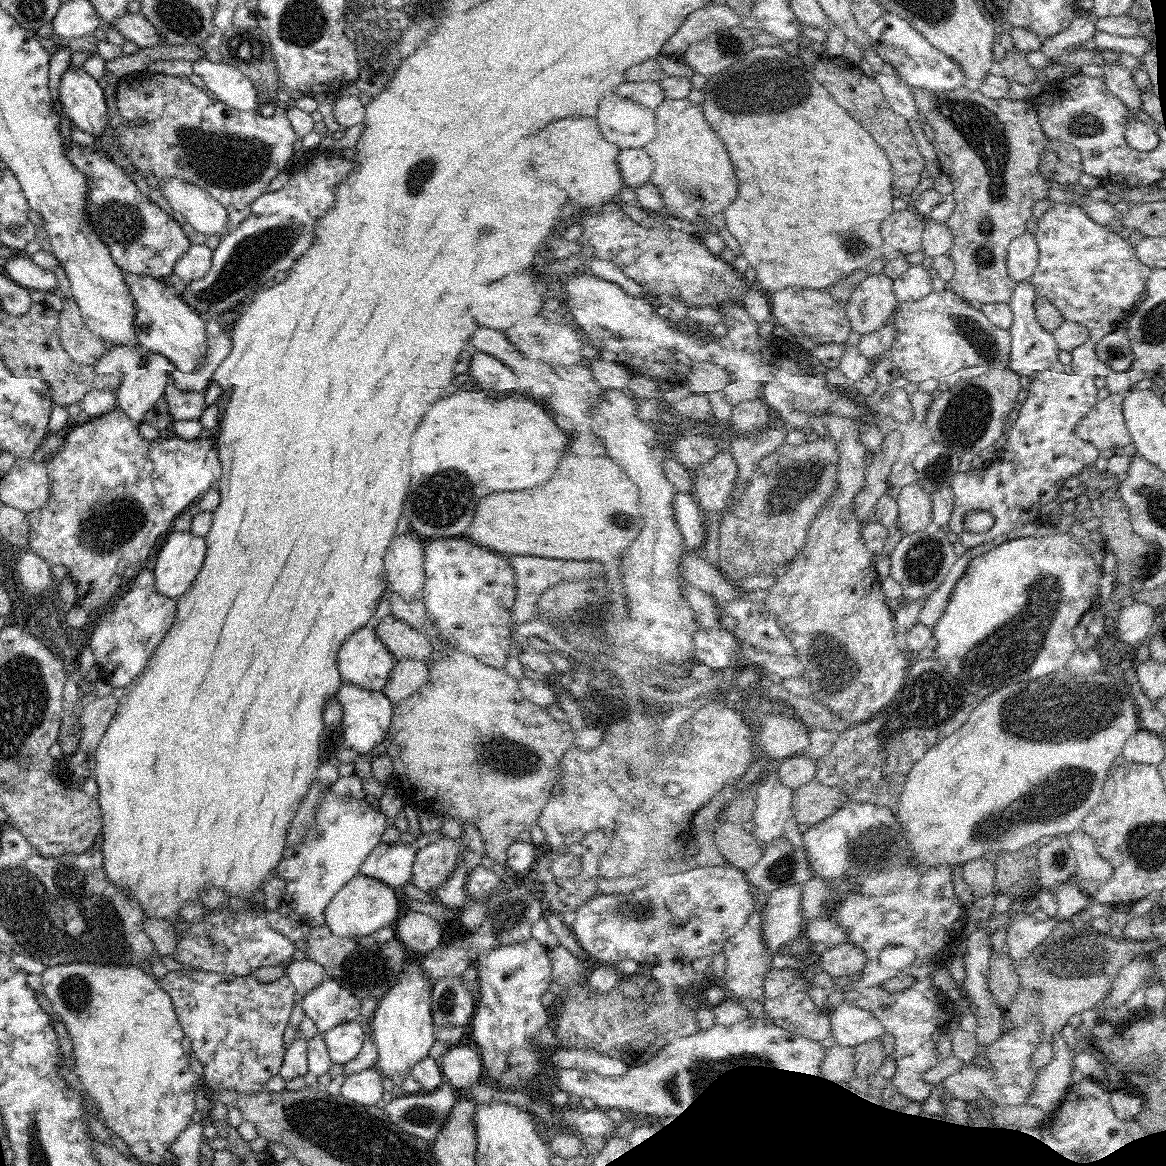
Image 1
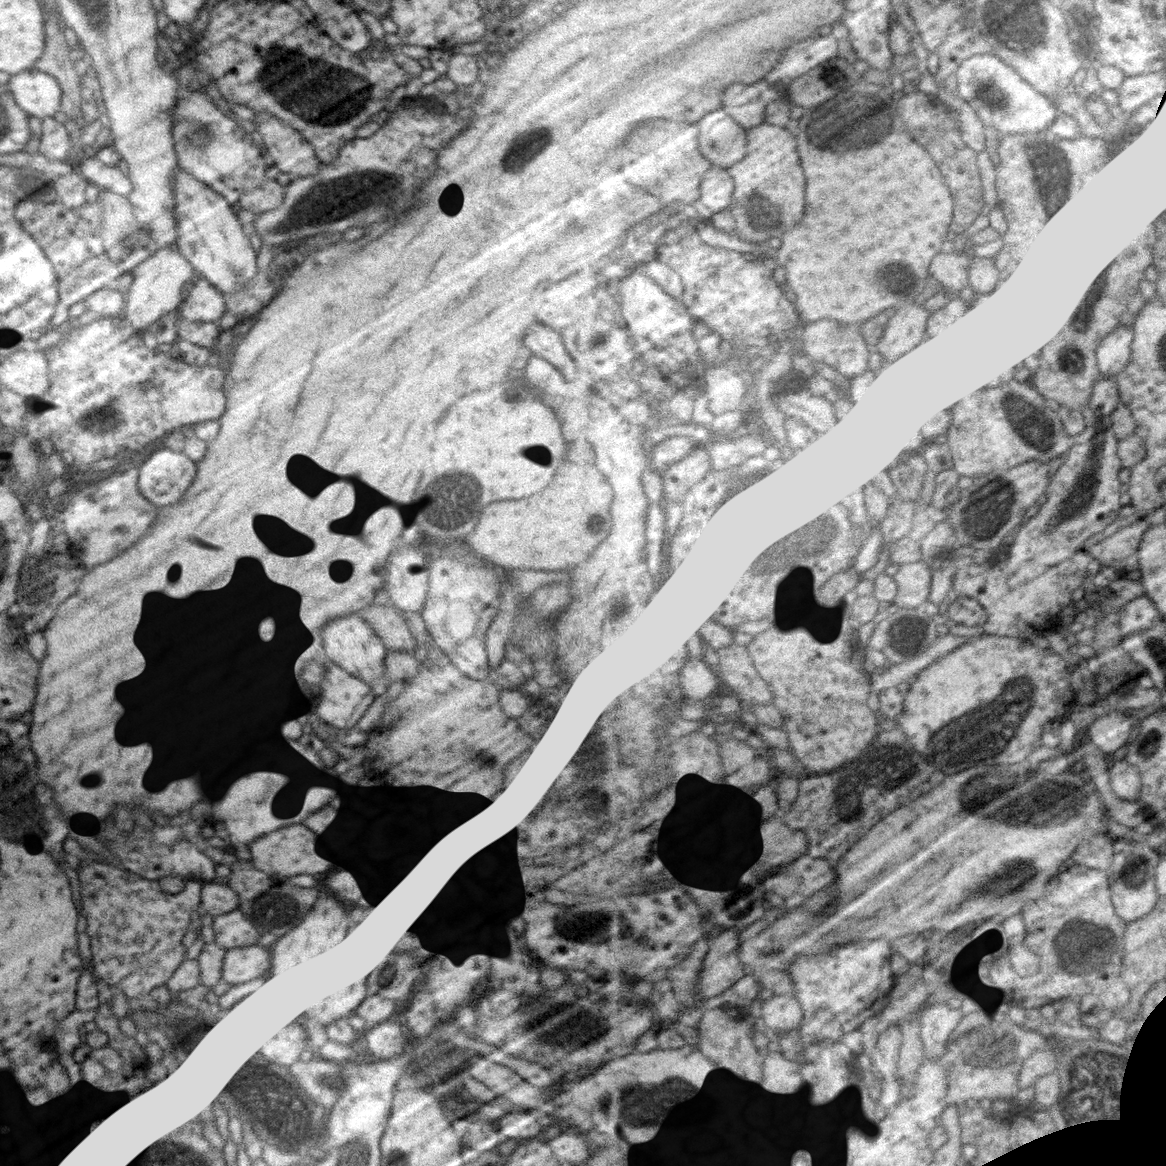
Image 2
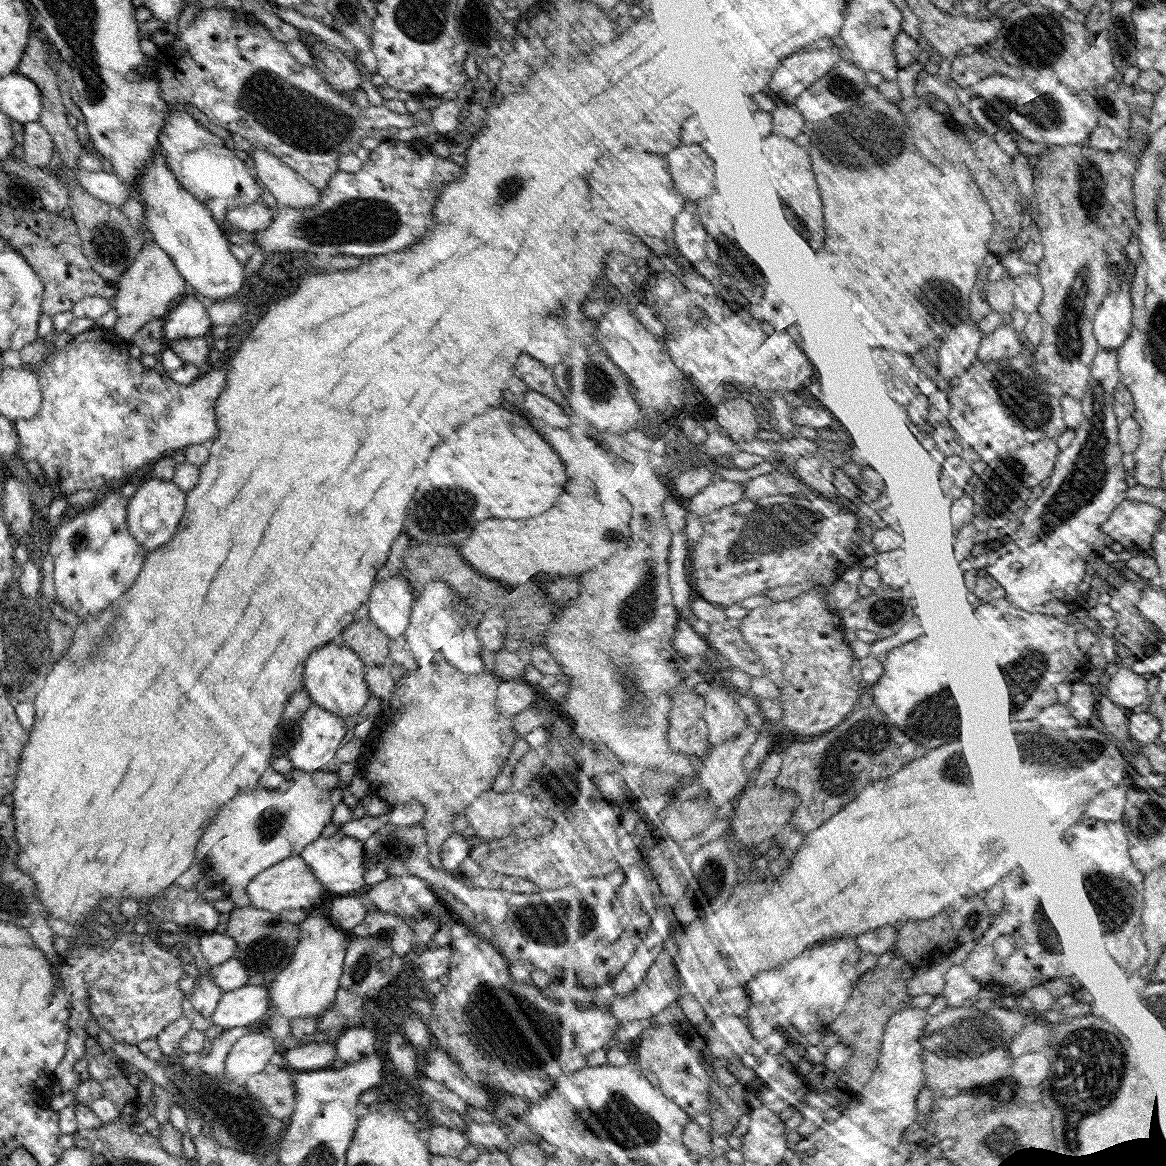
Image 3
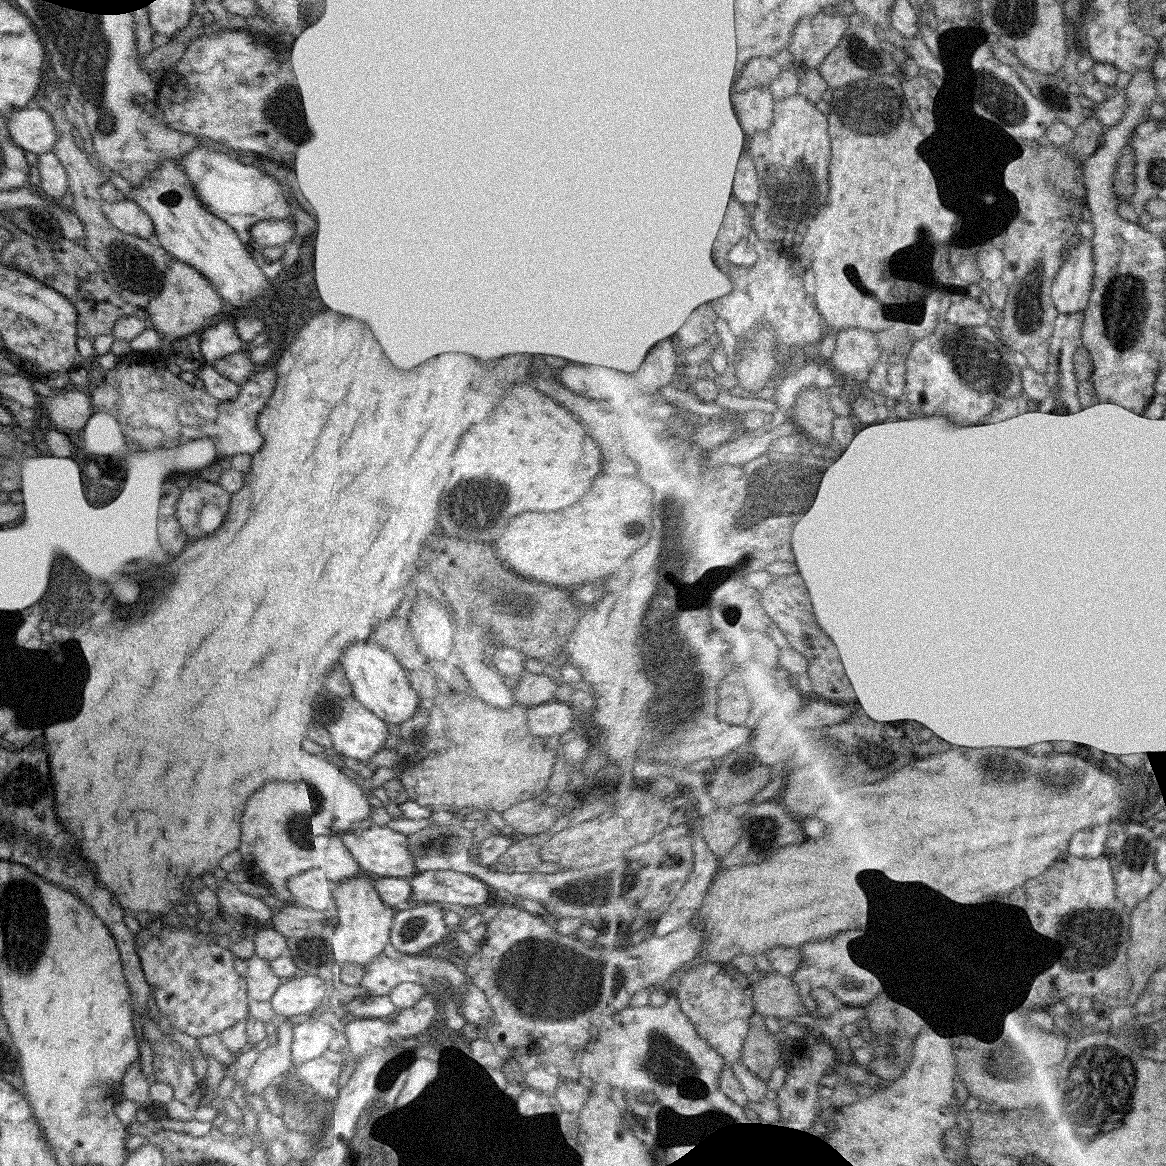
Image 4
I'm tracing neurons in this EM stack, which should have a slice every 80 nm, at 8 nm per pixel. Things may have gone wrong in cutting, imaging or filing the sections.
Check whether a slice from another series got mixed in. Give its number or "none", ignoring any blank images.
none

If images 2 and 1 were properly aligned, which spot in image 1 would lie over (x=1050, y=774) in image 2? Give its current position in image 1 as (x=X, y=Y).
(x=1083, y=678)

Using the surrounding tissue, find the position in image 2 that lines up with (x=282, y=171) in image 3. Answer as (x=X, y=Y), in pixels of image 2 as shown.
(x=297, y=148)

